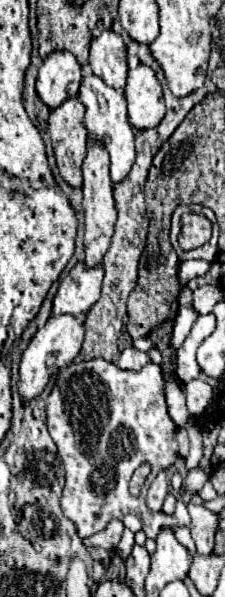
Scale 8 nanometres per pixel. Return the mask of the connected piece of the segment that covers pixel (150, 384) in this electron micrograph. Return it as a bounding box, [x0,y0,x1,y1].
[46,358,190,538]

